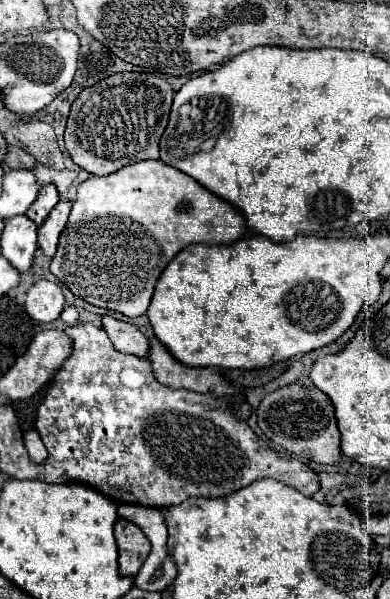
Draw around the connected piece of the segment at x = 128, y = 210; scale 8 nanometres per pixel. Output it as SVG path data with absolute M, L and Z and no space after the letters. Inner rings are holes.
M143 160L109 176L91 176L79 184L69 222L61 234L57 254L51 260L51 272L85 302L135 318L147 312L161 272L179 250L197 242L231 244L239 240L245 230L245 216L233 204L161 160Z

